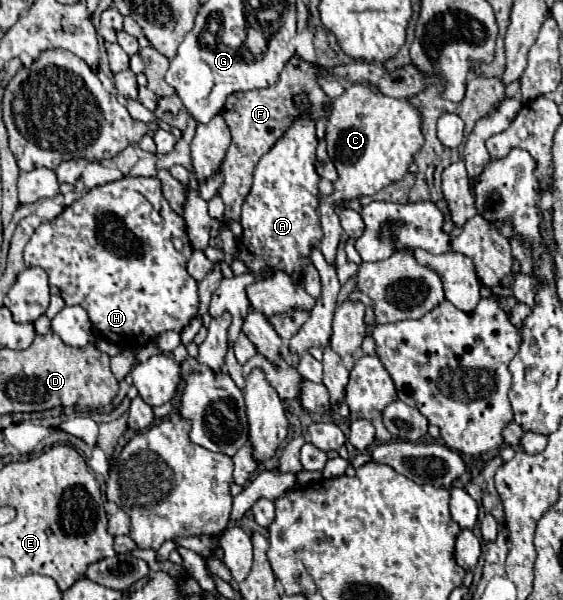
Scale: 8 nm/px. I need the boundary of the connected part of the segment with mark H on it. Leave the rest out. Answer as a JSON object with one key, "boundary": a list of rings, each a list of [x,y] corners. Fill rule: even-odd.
{"boundary":[[[132,176],[82,194],[56,220],[40,224],[24,248],[24,264],[28,268],[42,268],[48,274],[48,282],[60,288],[66,306],[82,306],[90,316],[94,332],[120,348],[144,346],[166,330],[182,332],[198,316],[198,282],[186,272],[190,256],[192,246],[184,230],[184,220],[160,194],[160,182],[156,178]],[[174,240],[182,242],[180,250],[174,246]]]}

